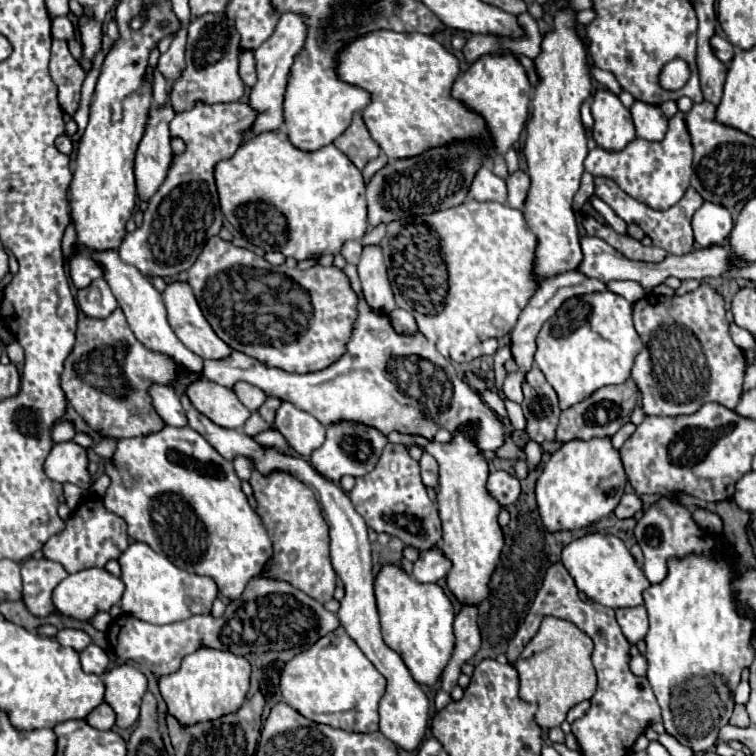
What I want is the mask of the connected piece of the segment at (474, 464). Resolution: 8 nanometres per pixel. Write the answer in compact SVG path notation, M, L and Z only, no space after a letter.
M454 433L452 443L422 443L420 447L424 447L440 465L440 483L436 493L444 531L442 551L452 561L452 569L446 577L448 589L460 603L478 605L478 599L486 595L490 571L494 571L494 563L498 563L498 555L502 551L502 529L498 525L498 513L502 507L486 495L486 459L466 433Z

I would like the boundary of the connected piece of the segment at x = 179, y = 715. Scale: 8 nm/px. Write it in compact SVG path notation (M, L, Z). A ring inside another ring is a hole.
M198 649L182 659L182 667L158 679L160 693L168 705L168 713L182 725L196 725L202 721L214 721L222 715L238 711L242 707L250 683L250 663L244 657L230 655L230 651Z

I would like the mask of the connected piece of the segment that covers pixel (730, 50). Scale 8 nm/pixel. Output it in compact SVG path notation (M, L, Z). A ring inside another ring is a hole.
M714 35L714 37L710 39L710 45L712 45L716 57L718 57L722 63L730 63L730 59L732 59L732 55L734 55L734 45L732 45L728 39L724 39L724 37L720 37L720 35Z

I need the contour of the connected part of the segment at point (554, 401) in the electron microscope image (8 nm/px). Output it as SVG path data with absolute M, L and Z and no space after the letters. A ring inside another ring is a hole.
M538 367L530 369L522 383L522 391L522 411L526 415L526 429L514 431L512 441L518 447L524 447L528 441L544 443L556 439L556 427L560 417L558 397Z

